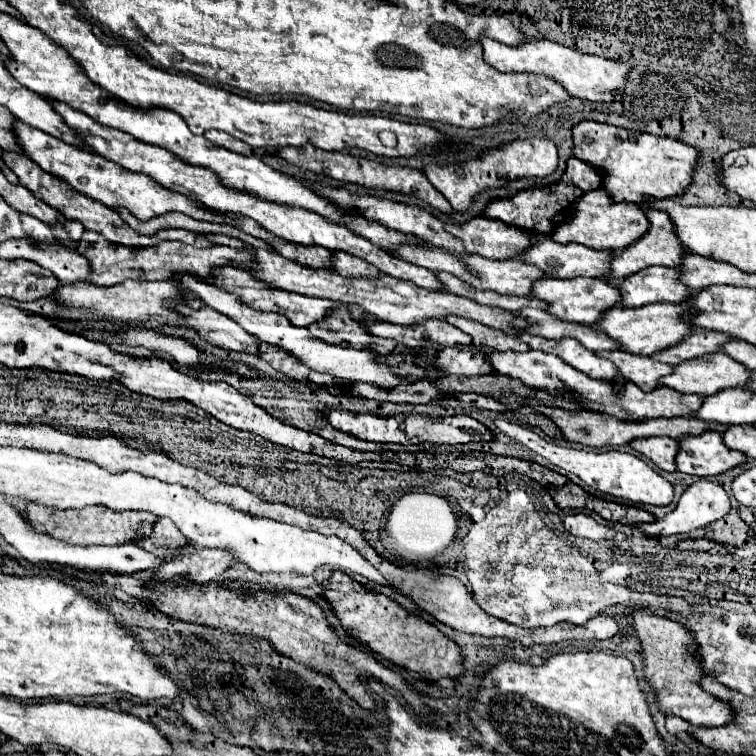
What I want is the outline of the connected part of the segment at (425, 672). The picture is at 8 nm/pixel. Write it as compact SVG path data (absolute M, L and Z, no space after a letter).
M334 570L330 582L332 584L324 590L324 598L332 606L342 628L350 636L366 644L372 652L394 662L396 666L420 674L420 678L424 680L456 678L462 674L462 654L458 644L446 638L434 624L428 624L414 614L408 614L402 606L398 606L384 594L376 594L368 588L362 588L344 572Z

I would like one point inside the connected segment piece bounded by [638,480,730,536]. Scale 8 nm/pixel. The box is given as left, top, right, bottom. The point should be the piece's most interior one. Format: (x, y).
(705, 501)

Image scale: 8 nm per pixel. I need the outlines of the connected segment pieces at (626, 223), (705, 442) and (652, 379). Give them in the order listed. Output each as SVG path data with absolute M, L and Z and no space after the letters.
M592 190L574 204L568 220L558 224L550 234L550 238L560 244L576 242L596 250L622 250L624 246L630 246L632 242L636 242L636 238L640 238L644 230L648 230L648 218L640 206L630 202L618 204L618 202L612 202L612 198L604 194L604 190Z
M704 432L700 436L686 436L680 440L676 466L684 474L716 476L746 462L738 450L724 446L720 432Z
M612 350L612 352L598 352L598 356L608 358L614 362L620 370L620 374L634 382L640 390L648 392L660 386L660 378L668 376L672 372L672 366L656 362L654 358L648 356L638 356L638 354L628 354L626 350Z

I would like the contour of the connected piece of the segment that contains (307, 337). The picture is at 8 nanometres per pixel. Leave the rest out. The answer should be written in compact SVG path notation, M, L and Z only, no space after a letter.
M184 274L182 276L182 286L196 292L204 304L208 304L210 308L214 308L216 312L232 318L234 322L238 322L248 334L256 336L258 340L266 342L266 344L272 344L272 346L278 346L282 350L286 350L290 356L294 356L296 360L300 360L300 364L316 370L316 372L326 372L330 376L336 376L340 380L346 380L346 382L368 382L368 384L376 384L376 386L398 386L398 384L406 384L404 378L396 376L386 364L380 364L378 362L378 354L370 352L370 350L354 350L354 348L342 348L342 346L328 346L326 342L318 340L318 338L312 338L310 330L308 328L296 328L292 326L292 322L288 322L288 318L284 314L276 314L276 312L258 312L258 310L252 310L248 306L244 306L234 294L228 294L216 286L210 286L206 282L198 282L196 278L192 278L190 274Z

